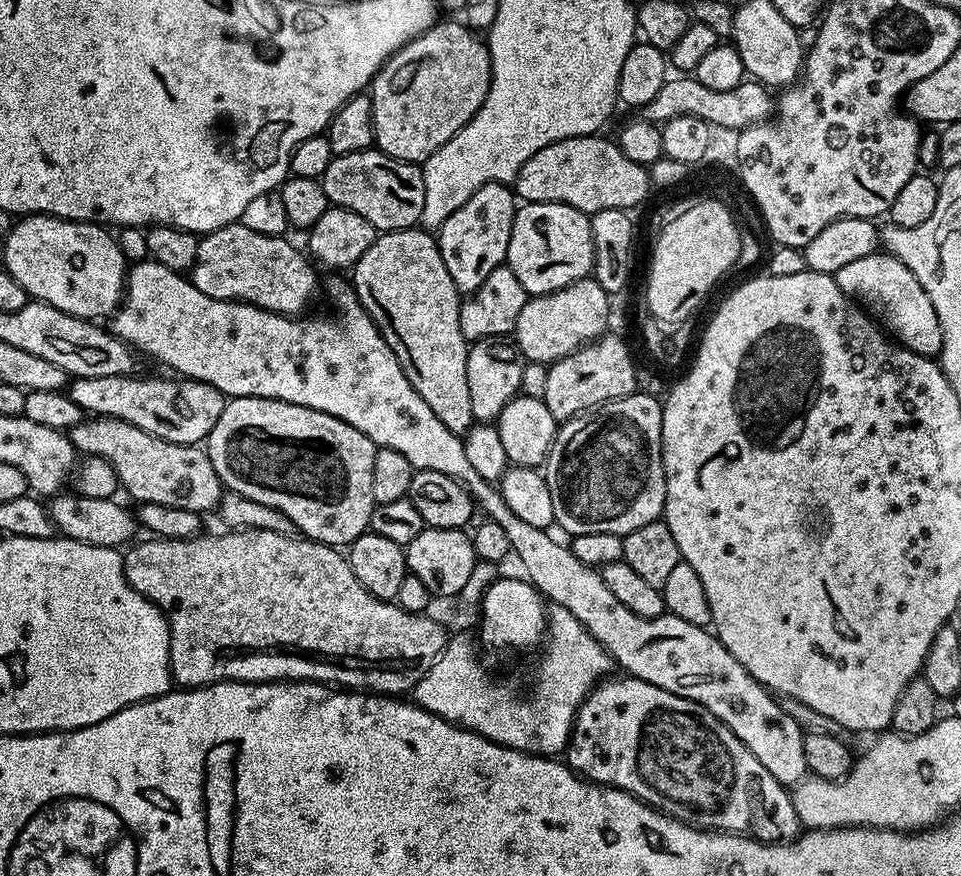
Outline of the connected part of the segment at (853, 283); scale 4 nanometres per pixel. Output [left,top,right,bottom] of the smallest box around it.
[834,250,942,357]

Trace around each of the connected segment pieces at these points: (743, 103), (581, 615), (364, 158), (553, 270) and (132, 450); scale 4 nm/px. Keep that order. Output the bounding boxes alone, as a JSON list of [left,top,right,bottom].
[[643,74,773,130],[110,258,808,786],[322,147,426,232],[506,203,594,297],[67,416,222,514]]

